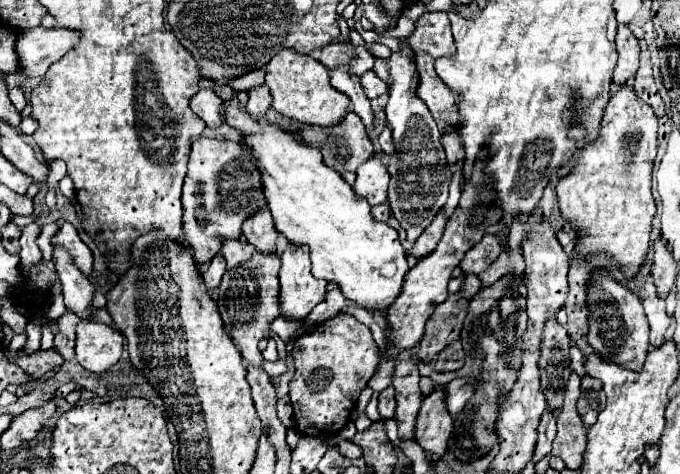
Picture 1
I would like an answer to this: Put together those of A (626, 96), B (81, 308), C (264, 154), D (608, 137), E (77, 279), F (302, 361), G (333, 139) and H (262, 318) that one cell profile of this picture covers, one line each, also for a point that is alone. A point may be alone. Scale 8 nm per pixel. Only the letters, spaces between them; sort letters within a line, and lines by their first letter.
A D
B E
C
F
G
H

